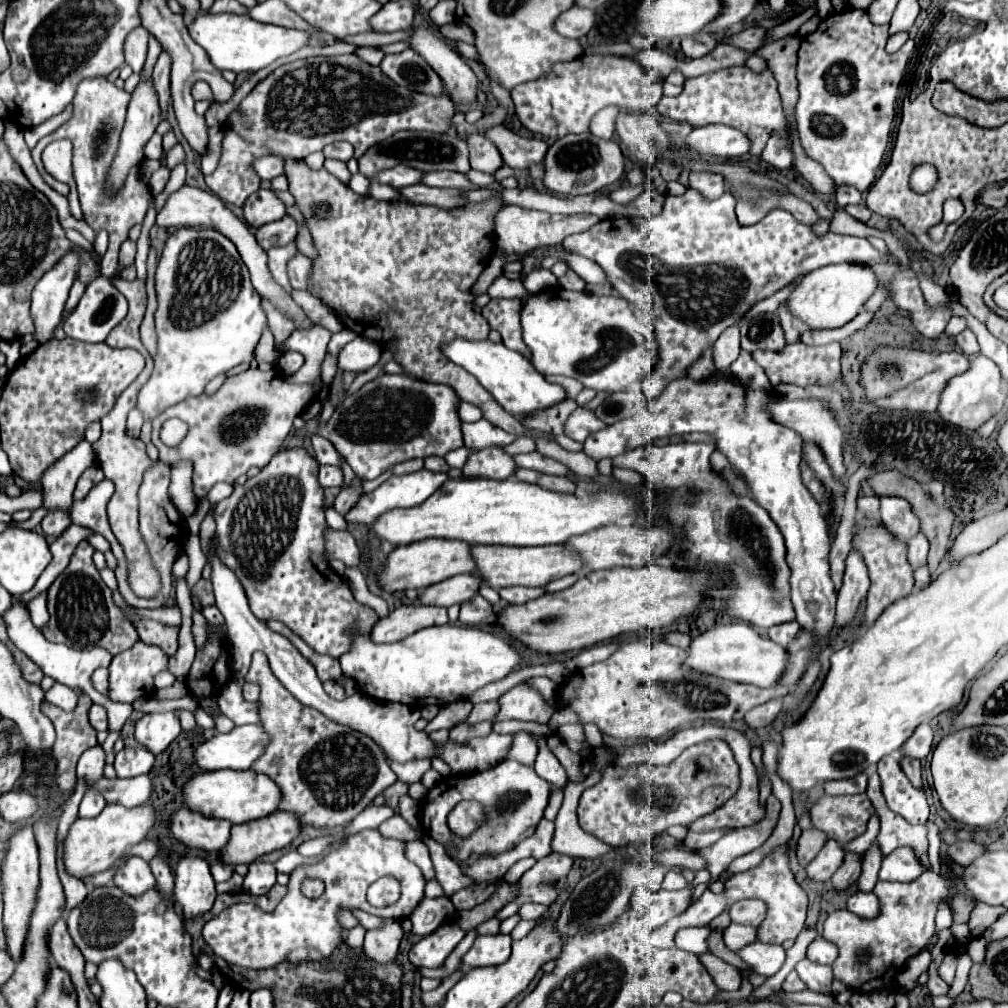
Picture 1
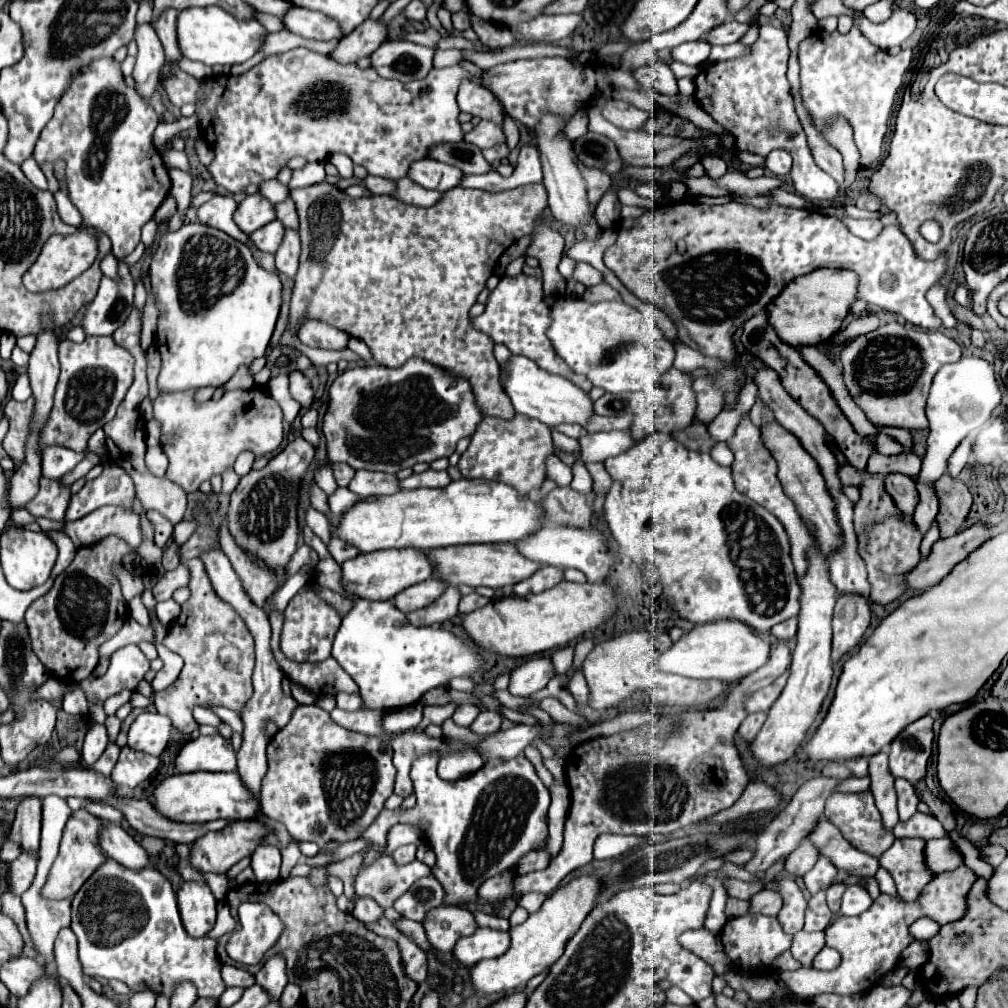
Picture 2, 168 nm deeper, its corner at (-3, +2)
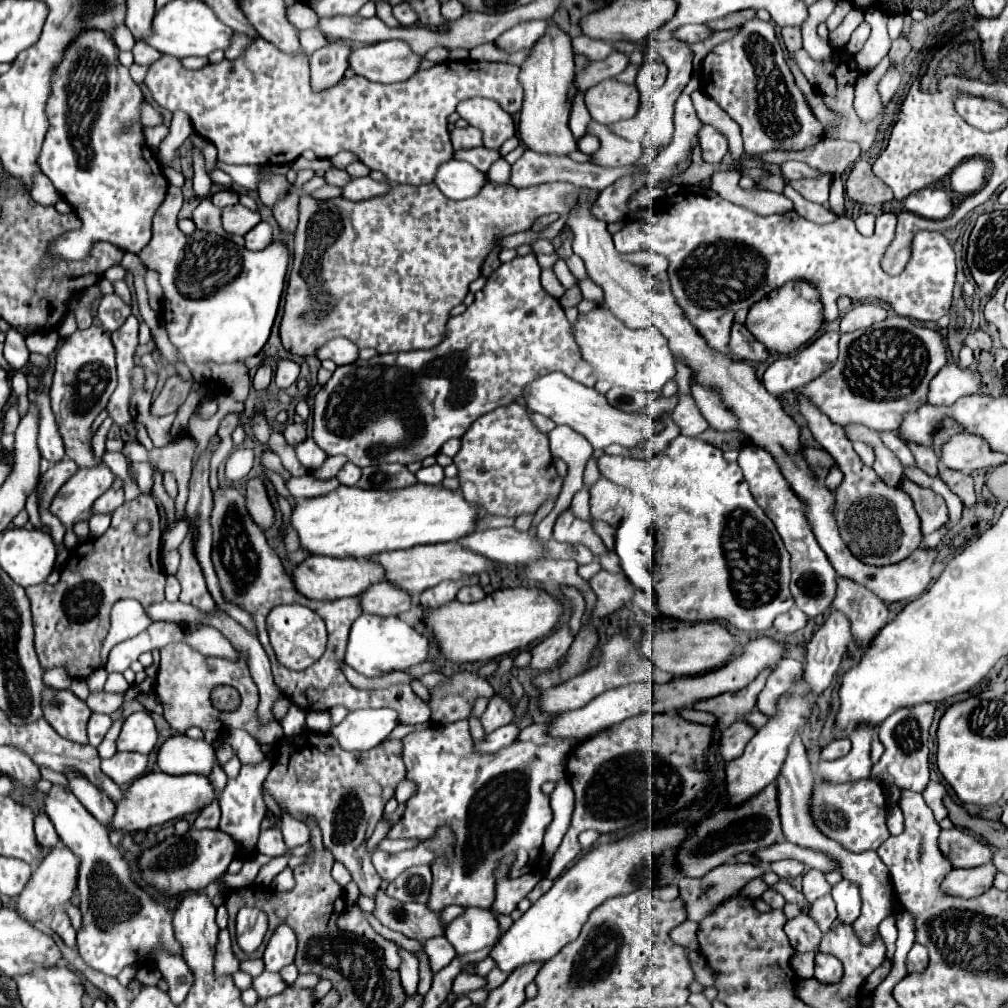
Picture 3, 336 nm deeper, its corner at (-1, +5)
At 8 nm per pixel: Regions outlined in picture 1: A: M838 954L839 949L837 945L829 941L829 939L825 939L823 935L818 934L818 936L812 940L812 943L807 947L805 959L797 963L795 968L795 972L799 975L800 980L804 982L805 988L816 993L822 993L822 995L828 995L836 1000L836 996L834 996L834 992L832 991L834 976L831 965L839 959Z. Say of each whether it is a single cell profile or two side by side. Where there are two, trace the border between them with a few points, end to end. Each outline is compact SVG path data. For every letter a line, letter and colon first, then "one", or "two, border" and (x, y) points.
A: two, border (805, 958), (811, 962), (830, 966)

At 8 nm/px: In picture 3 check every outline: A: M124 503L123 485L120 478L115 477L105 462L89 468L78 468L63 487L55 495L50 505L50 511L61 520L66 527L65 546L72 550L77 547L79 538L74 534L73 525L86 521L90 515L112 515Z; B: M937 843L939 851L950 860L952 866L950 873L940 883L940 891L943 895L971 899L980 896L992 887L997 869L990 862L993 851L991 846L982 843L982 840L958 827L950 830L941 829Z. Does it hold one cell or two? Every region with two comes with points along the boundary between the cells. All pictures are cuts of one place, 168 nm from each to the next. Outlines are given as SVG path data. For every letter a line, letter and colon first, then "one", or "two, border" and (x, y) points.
A: two, border (116, 477), (114, 482), (92, 504), (92, 514)
B: two, border (989, 861), (971, 868), (952, 868)

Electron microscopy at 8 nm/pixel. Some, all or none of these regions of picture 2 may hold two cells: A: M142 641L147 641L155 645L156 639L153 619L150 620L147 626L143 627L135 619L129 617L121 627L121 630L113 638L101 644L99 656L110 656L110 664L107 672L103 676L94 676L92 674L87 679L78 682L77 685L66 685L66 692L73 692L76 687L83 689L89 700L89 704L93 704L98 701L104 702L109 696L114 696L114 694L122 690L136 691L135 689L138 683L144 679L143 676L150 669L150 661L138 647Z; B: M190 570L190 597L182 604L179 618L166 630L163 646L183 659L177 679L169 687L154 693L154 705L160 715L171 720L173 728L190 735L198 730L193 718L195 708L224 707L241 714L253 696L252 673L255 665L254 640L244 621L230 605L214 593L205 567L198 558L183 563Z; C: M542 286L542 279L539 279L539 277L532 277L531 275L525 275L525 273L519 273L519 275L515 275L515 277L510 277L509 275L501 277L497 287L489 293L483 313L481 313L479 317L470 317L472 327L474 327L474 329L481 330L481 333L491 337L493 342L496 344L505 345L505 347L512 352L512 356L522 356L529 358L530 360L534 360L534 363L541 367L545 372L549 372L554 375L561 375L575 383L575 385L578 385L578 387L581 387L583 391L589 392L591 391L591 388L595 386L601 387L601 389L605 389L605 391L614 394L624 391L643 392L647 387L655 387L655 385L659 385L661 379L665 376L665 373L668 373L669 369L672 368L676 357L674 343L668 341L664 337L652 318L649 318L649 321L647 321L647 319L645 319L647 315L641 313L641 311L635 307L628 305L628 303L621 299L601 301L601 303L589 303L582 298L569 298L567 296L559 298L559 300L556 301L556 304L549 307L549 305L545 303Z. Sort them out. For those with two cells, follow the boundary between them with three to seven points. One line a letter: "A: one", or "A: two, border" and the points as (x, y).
A: two, border (137, 646), (134, 643), (125, 644), (109, 655)
B: one
C: two, border (550, 307), (551, 321), (546, 331), (546, 336), (554, 350), (593, 386)

